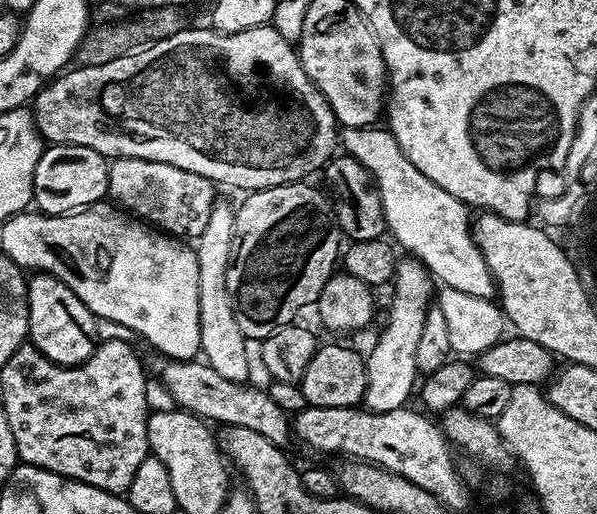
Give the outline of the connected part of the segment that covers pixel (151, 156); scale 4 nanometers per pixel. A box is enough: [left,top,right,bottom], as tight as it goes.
[33,24,337,193]

